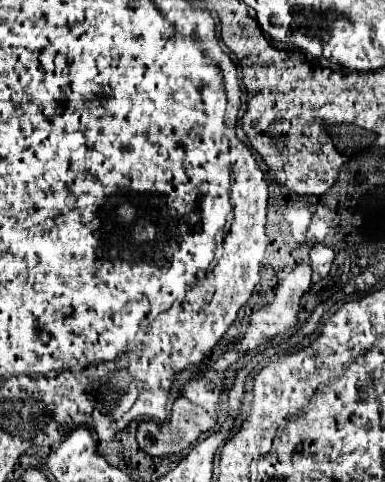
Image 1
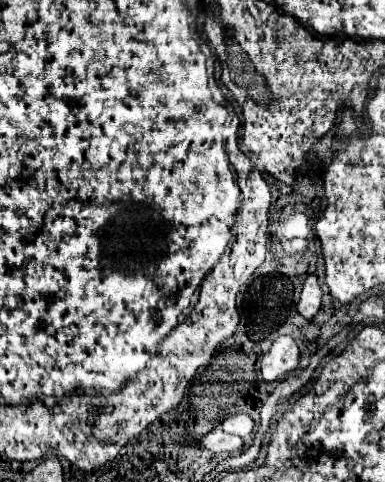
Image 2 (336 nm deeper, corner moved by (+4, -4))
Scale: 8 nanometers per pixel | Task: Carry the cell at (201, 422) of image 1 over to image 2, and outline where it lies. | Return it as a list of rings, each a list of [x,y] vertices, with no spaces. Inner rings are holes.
[[[216,428],[214,432],[208,432],[202,442],[200,442],[200,448],[206,448],[210,452],[216,452],[216,454],[236,454],[240,452],[244,446],[244,440],[240,436],[232,436],[232,434],[226,434],[224,430]]]

